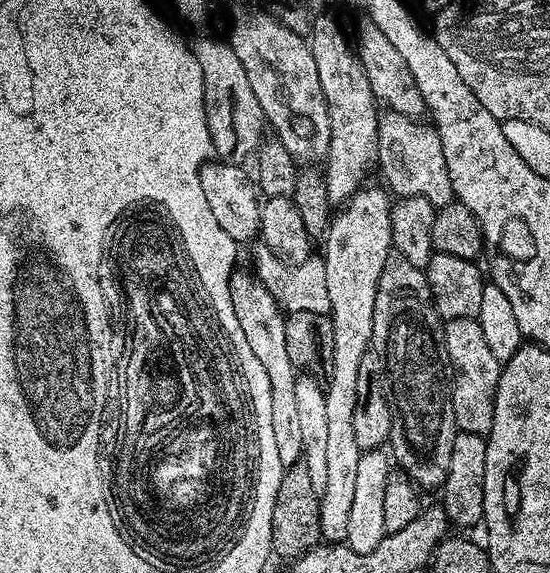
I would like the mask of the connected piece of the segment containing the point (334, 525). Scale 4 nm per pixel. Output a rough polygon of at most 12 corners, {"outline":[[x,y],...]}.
{"outline":[[359,188],[324,233],[322,540],[343,543],[356,487],[356,373],[392,250],[391,193]]}

